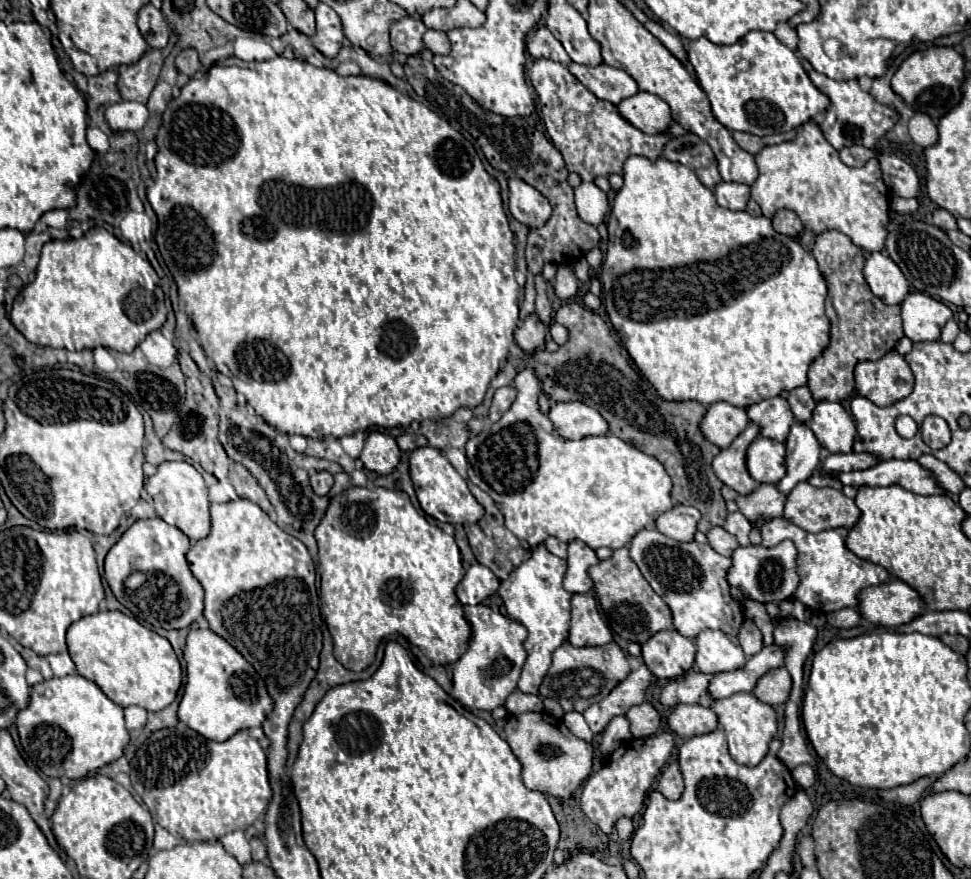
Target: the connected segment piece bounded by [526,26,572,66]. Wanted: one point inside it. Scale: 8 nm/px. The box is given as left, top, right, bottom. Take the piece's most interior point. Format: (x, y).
(542, 45)

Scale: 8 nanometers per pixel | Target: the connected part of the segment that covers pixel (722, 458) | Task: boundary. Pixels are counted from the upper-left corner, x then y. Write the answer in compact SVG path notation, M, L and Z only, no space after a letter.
M750 422L750 426L728 448L720 450L720 454L712 462L714 474L726 486L736 490L738 494L750 494L750 490L754 490L754 486L756 486L756 482L750 478L750 474L746 470L746 462L744 462L744 452L756 436L758 436L758 426Z

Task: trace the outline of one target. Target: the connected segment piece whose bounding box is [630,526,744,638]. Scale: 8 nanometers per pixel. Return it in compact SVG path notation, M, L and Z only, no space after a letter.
M642 528L630 542L630 558L654 588L654 592L670 606L674 628L686 636L696 638L700 630L718 628L730 636L738 634L738 626L744 622L742 606L730 596L730 586L724 578L730 568L730 558L720 556L708 544L676 542L656 528Z

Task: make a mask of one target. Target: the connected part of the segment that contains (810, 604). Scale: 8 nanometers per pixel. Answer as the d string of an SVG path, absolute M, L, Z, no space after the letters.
M774 518L762 528L762 546L766 546L766 548L774 548L784 540L794 542L796 552L798 552L796 570L800 576L800 584L798 584L796 592L792 594L792 598L802 602L814 614L834 612L834 610L840 610L846 606L856 608L856 602L858 602L856 596L862 588L886 582L890 578L890 574L882 566L872 564L872 562L862 560L856 554L852 554L844 544L846 534L848 534L846 528L830 528L830 530L822 530L818 534L808 534L806 530L798 528L796 524L792 524L786 518Z

